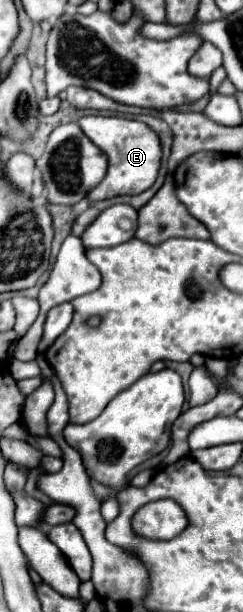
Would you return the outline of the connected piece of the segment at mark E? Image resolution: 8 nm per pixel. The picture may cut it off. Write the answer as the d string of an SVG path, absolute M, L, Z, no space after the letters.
M82 117L80 127L86 133L86 137L90 137L90 141L98 145L100 151L104 151L108 157L106 177L86 195L90 203L118 197L122 193L142 193L148 187L152 187L160 169L162 149L158 135L146 123L120 117Z

